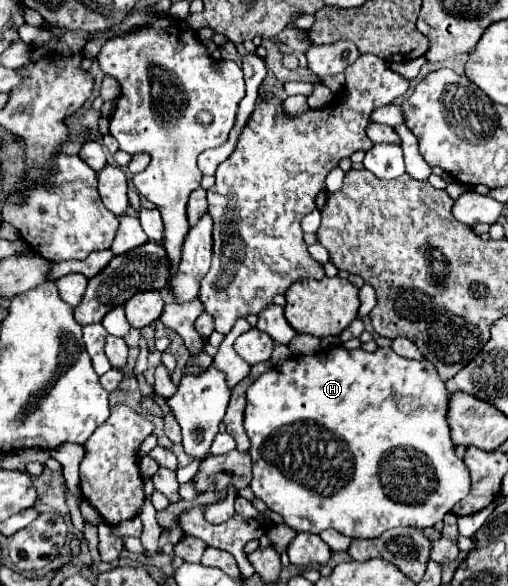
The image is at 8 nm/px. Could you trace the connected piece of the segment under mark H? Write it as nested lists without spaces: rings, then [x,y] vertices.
[[[342,345],[318,351],[314,355],[294,355],[286,363],[272,367],[262,373],[248,389],[246,389],[246,407],[244,407],[244,429],[250,437],[250,457],[254,463],[254,495],[266,503],[268,509],[282,515],[284,525],[296,531],[320,533],[322,529],[336,529],[338,533],[352,539],[374,539],[392,527],[434,527],[436,521],[442,521],[452,507],[462,501],[470,491],[470,473],[460,457],[456,457],[456,447],[450,439],[450,427],[446,421],[448,413],[448,391],[446,383],[440,379],[438,369],[430,361],[412,361],[400,357],[392,351],[392,347],[376,349],[374,353],[354,349],[348,351]]]

